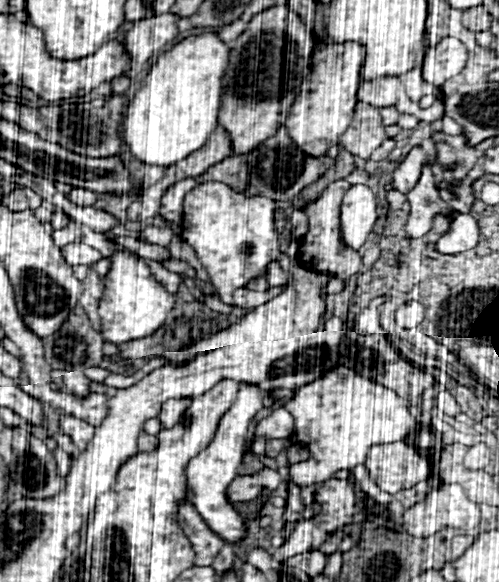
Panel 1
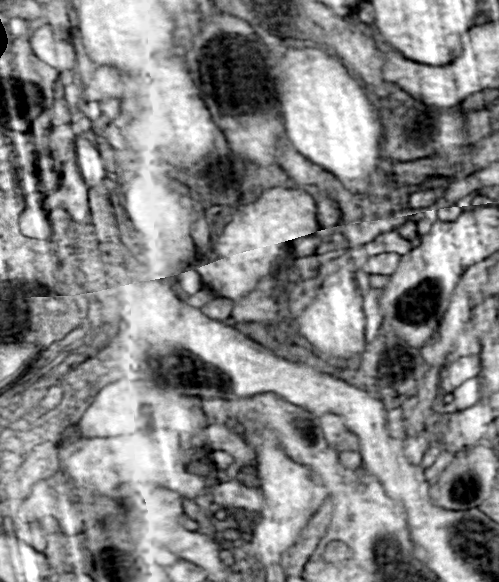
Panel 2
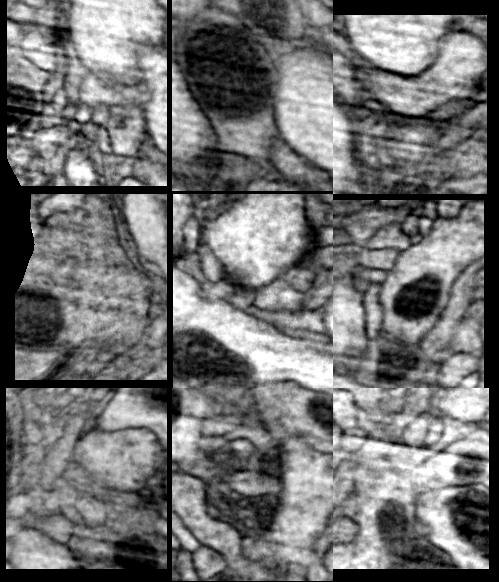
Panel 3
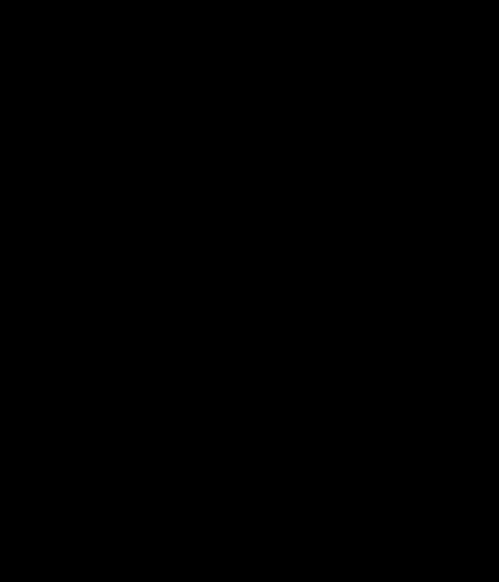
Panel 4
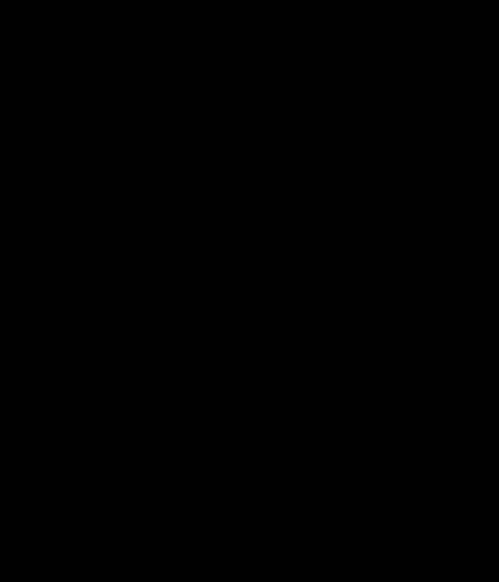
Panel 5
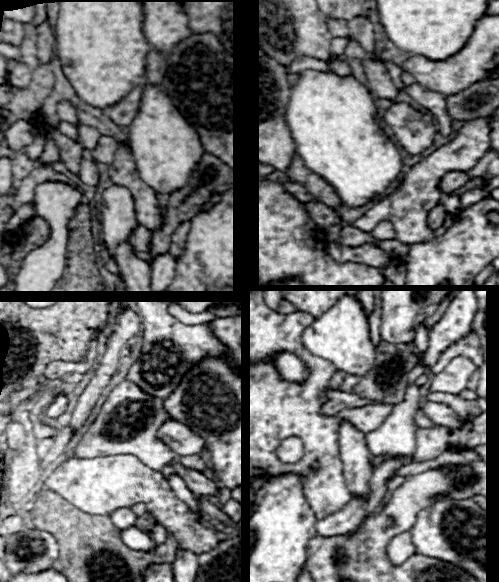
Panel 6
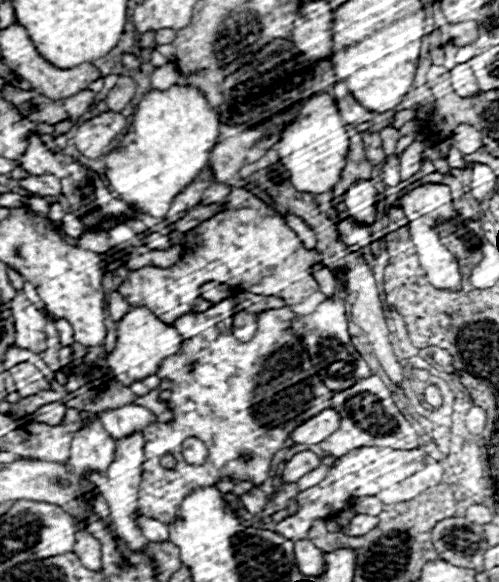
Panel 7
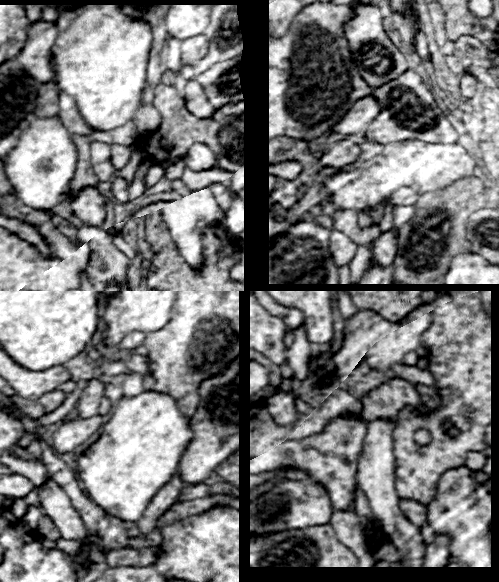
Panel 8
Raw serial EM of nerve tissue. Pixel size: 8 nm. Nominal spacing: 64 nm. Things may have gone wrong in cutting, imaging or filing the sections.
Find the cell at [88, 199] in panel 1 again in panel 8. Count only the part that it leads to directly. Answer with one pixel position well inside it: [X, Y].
[9, 486]

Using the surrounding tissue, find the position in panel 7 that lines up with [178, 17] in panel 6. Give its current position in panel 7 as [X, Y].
[303, 15]

